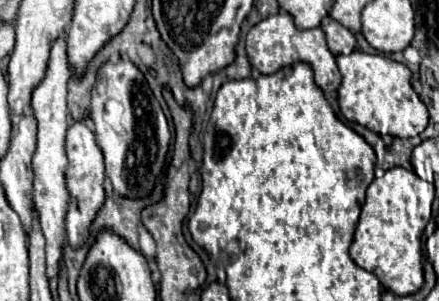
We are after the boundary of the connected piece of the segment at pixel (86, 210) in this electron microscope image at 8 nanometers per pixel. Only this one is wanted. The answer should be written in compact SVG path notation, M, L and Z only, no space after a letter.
M75 121L69 131L67 131L67 157L69 157L69 167L67 167L67 189L71 193L71 205L67 211L67 243L73 249L79 249L87 237L89 237L89 227L95 221L99 209L105 203L105 163L103 163L103 153L97 147L93 131L85 125L85 121Z

